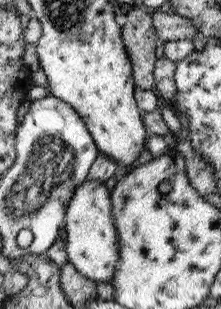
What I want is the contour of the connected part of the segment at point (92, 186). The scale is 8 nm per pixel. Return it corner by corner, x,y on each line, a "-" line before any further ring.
87,179
74,188
65,207
61,228
64,249
69,261
81,276
98,282
110,282
117,252
117,235
112,221
109,191
97,179

